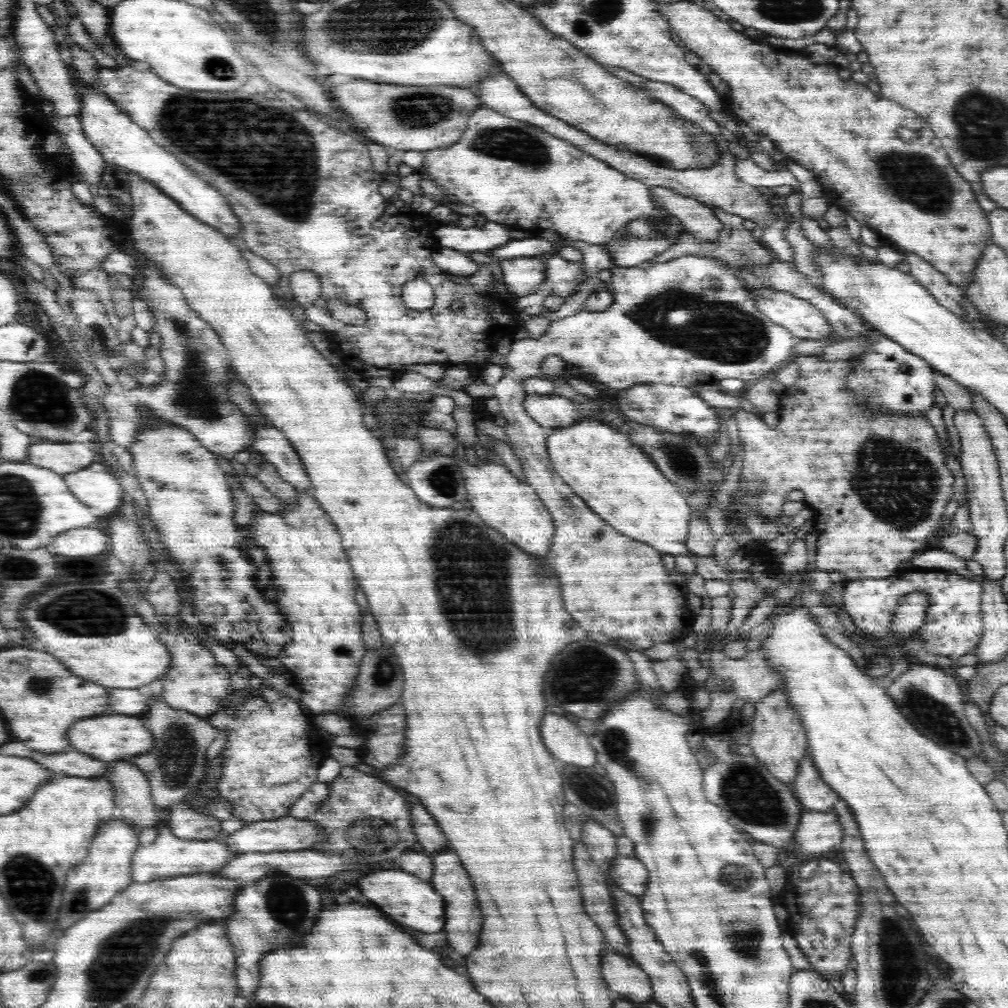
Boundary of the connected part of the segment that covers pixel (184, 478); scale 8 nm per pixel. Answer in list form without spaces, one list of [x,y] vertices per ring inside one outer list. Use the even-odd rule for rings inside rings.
[[[152,422],[148,430],[140,434],[140,439],[129,447],[129,452],[133,460],[134,477],[139,480],[139,487],[150,504],[150,516],[164,536],[170,556],[182,568],[182,574],[188,574],[188,584],[194,590],[196,598],[196,616],[204,624],[207,634],[218,638],[218,642],[244,644],[248,650],[262,656],[280,656],[282,650],[292,643],[290,626],[282,618],[280,610],[274,604],[268,604],[256,590],[256,570],[250,564],[246,552],[238,548],[244,540],[244,528],[234,524],[232,491],[224,464],[194,438],[190,431],[162,422]]]

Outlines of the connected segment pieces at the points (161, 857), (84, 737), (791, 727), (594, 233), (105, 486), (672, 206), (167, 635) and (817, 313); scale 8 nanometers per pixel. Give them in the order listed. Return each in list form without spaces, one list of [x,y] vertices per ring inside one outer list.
[[[165,822],[156,826],[159,835],[149,846],[140,846],[133,856],[133,882],[164,880],[178,875],[194,873],[214,873],[220,870],[232,857],[238,855],[219,839],[212,840],[182,840],[172,834],[171,828]]]
[[[106,714],[106,716],[82,720],[82,724],[72,726],[74,732],[70,732],[70,740],[74,740],[74,744],[70,748],[106,763],[131,759],[134,755],[145,755],[157,747],[157,740],[152,738],[150,728],[130,715]]]
[[[787,688],[772,690],[756,704],[753,718],[748,745],[752,747],[754,755],[778,780],[784,784],[792,784],[798,774],[798,764],[808,752],[808,741],[806,741],[808,733],[805,732],[805,720],[799,714],[799,710],[791,704],[789,690]]]
[[[483,105],[470,115],[468,127],[454,144],[425,151],[424,156],[419,172],[443,188],[450,199],[472,206],[487,221],[531,230],[530,237],[539,236],[543,230],[553,230],[566,241],[606,244],[623,225],[646,217],[652,210],[648,186],[642,181],[582,152],[568,140]]]
[[[84,468],[82,472],[66,474],[64,479],[78,500],[100,514],[114,512],[124,502],[122,500],[124,490],[122,490],[116,474],[94,472],[90,468]]]
[[[657,186],[654,187],[654,191],[658,201],[674,214],[686,232],[702,242],[718,242],[722,223],[712,213],[711,208],[672,189]]]
[[[180,619],[175,622],[181,624],[179,633],[168,631],[164,625],[158,628],[158,634],[162,636],[160,639],[164,641],[172,656],[172,664],[168,668],[170,674],[164,676],[162,699],[175,711],[190,712],[200,719],[212,719],[213,715],[221,710],[223,701],[229,699],[231,674],[224,665],[214,659],[214,654],[190,631],[189,625]]]
[[[762,288],[750,290],[756,307],[776,324],[786,327],[796,340],[824,340],[834,328],[812,301],[789,292]]]

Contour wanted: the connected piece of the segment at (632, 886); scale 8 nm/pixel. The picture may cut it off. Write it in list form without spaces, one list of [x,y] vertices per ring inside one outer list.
[[[616,856],[610,864],[610,877],[630,894],[641,896],[646,890],[647,868],[634,857]]]

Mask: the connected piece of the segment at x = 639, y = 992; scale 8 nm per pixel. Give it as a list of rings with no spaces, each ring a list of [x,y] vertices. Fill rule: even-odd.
[[[606,948],[602,958],[602,974],[610,990],[631,1003],[650,1003],[653,988],[649,976],[629,956],[615,954]]]

